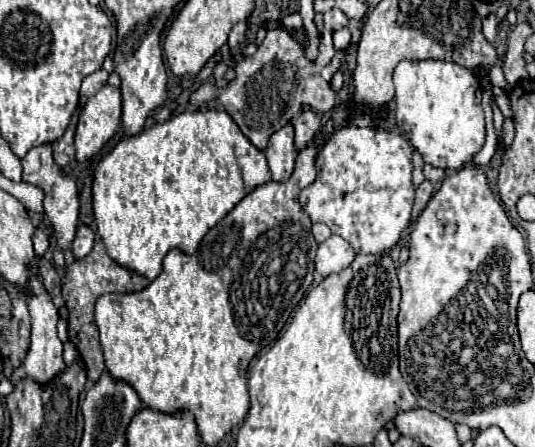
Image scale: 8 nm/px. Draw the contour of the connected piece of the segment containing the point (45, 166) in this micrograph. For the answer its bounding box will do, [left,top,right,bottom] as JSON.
[22,144,79,250]

